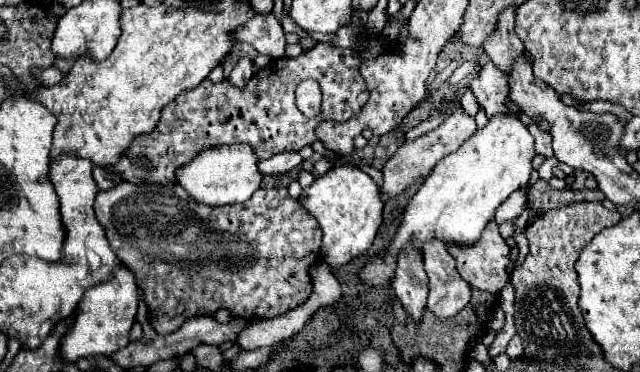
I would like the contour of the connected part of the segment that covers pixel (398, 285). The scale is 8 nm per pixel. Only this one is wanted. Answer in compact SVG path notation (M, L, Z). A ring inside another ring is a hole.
M407 248L399 254L399 266L395 270L395 278L391 282L393 294L403 304L407 316L413 322L421 320L427 302L427 274L423 270L423 258L419 252Z

